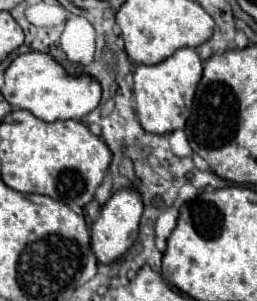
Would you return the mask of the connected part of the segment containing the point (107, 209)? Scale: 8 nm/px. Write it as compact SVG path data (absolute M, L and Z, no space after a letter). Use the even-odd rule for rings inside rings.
M120 188L116 190L110 200L102 206L98 220L92 224L92 250L98 262L114 262L118 260L138 238L138 226L144 212L142 196L134 188Z

